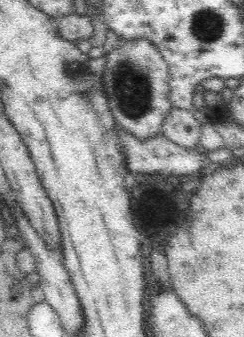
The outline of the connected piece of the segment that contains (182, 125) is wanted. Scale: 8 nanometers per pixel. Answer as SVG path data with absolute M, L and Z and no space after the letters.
M172 107L164 120L162 134L174 144L193 150L200 144L202 130L193 112Z

